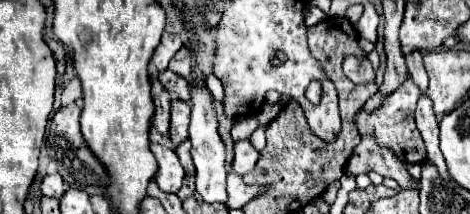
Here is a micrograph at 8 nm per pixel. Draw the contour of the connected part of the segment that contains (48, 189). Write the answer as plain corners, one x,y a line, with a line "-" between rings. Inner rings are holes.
47,174
41,182
41,192
45,196
51,196
51,198
61,198
65,194
65,184
63,184
63,178
59,174

